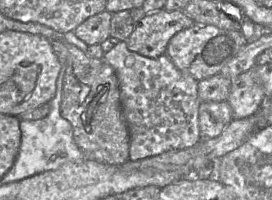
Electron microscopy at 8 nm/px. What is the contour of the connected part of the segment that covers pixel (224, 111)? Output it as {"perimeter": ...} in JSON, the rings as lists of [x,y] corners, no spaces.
{"perimeter":[[[227,101],[200,102],[198,117],[202,139],[211,139],[224,131],[233,120],[233,113]]]}

